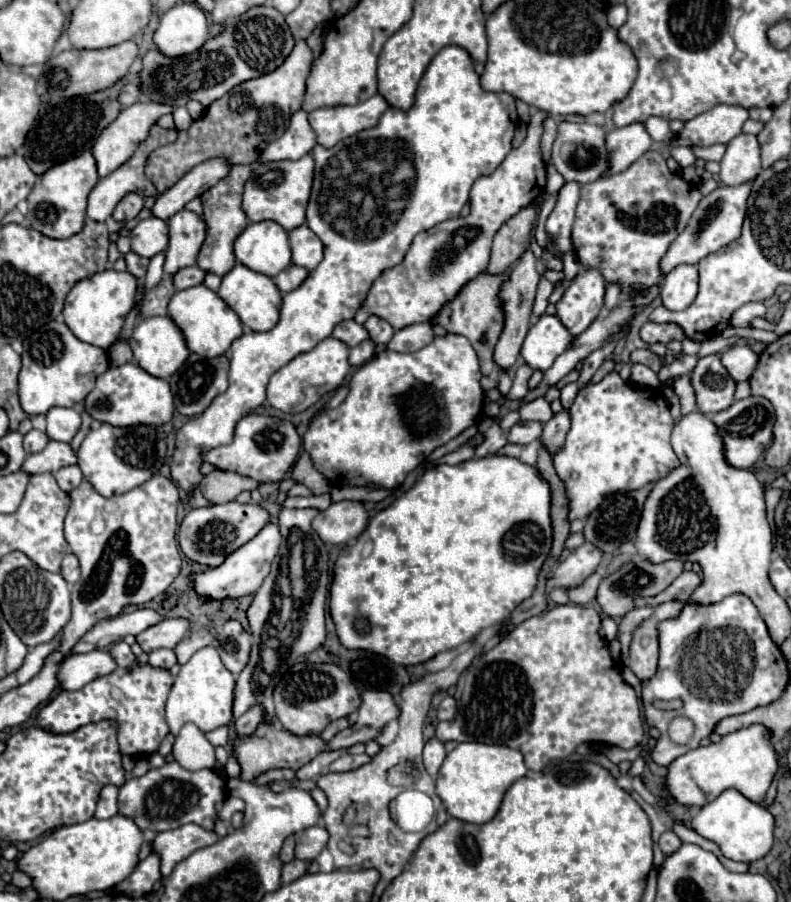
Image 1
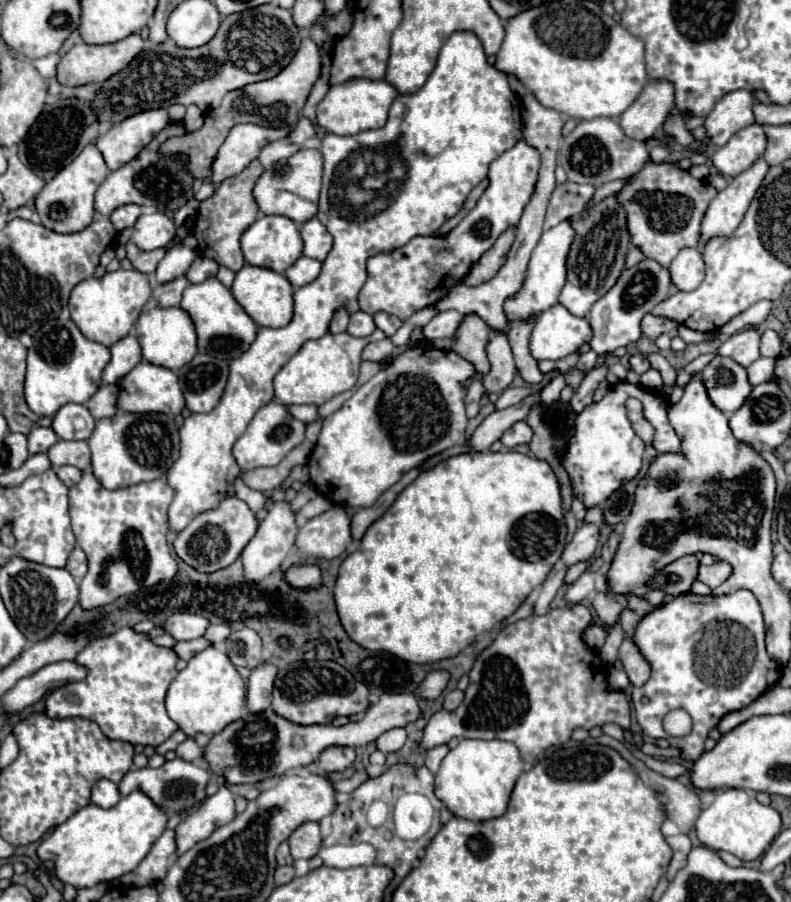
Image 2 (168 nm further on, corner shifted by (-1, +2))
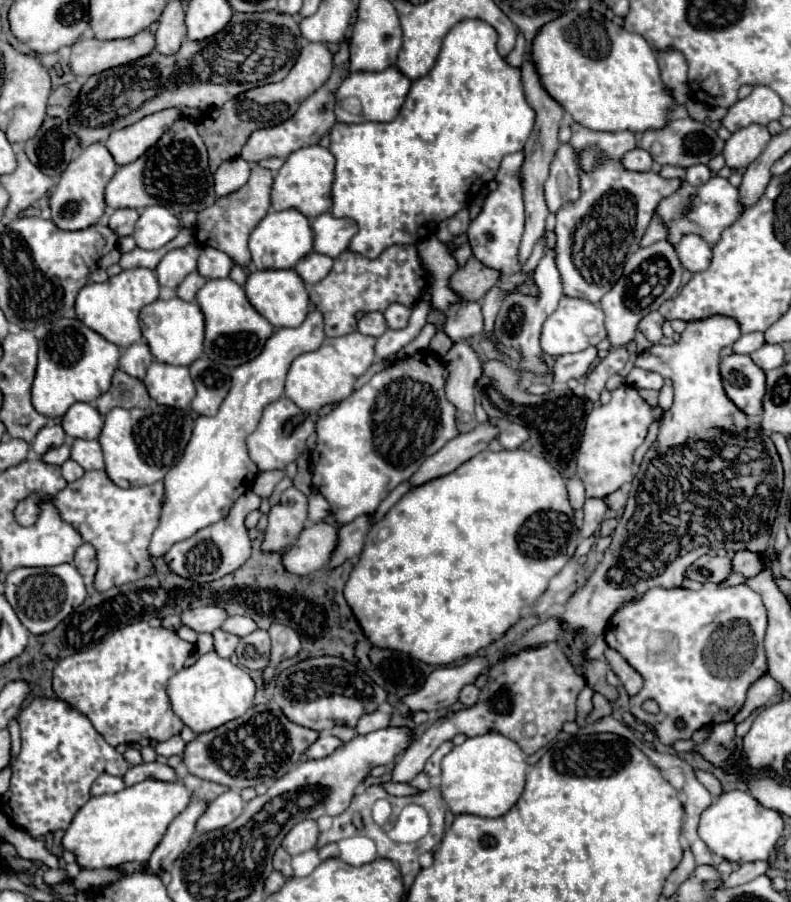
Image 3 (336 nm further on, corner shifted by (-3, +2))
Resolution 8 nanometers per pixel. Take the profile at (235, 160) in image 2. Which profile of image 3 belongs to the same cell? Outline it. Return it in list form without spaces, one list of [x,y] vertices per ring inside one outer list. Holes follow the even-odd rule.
[[[341,41],[341,51],[333,57],[333,73],[331,77],[327,79],[327,83],[317,89],[307,101],[303,101],[297,109],[297,113],[287,119],[283,125],[275,125],[275,127],[269,127],[269,129],[259,129],[255,131],[247,145],[243,147],[241,155],[245,161],[251,161],[251,163],[257,163],[261,159],[269,159],[269,157],[283,157],[287,159],[293,151],[301,149],[301,147],[309,147],[309,145],[317,145],[321,141],[323,135],[327,135],[331,131],[331,127],[337,123],[335,119],[335,113],[333,113],[333,107],[335,107],[335,91],[339,89],[341,81],[349,75],[349,45],[345,41]]]

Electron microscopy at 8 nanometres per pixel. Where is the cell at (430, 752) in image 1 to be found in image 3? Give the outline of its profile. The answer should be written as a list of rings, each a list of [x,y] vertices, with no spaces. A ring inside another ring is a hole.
[[[445,741],[445,743],[429,757],[429,761],[427,761],[427,765],[425,765],[425,773],[427,773],[427,775],[439,775],[439,773],[441,773],[441,759],[443,759],[451,749],[453,749],[453,743],[451,743],[451,741]]]

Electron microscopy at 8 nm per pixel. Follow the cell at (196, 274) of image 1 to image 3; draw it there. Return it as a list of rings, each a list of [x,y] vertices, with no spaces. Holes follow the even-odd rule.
[[[203,247],[201,255],[199,255],[199,267],[197,271],[207,277],[207,279],[217,279],[217,277],[229,277],[229,271],[235,263],[231,261],[231,257],[219,249],[211,249],[211,247]]]

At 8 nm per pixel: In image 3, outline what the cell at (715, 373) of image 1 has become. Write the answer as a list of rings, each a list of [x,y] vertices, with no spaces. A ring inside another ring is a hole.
[[[729,355],[721,361],[721,379],[729,399],[747,413],[751,421],[759,423],[765,393],[763,369],[759,369],[749,355]]]

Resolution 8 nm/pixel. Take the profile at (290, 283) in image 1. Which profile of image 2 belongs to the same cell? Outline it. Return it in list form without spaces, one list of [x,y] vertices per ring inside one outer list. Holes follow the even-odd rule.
[[[299,257],[287,271],[285,277],[289,279],[289,283],[297,289],[303,287],[307,283],[311,283],[321,271],[321,261],[317,259],[309,259],[309,257]]]

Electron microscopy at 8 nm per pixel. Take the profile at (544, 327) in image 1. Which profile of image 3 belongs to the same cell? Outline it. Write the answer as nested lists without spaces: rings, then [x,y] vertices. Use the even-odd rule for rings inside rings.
[[[563,297],[559,301],[557,311],[545,321],[543,333],[541,333],[541,347],[547,355],[565,355],[565,353],[577,353],[591,345],[597,345],[605,339],[605,325],[603,325],[605,313],[599,309],[599,305],[575,297]]]

